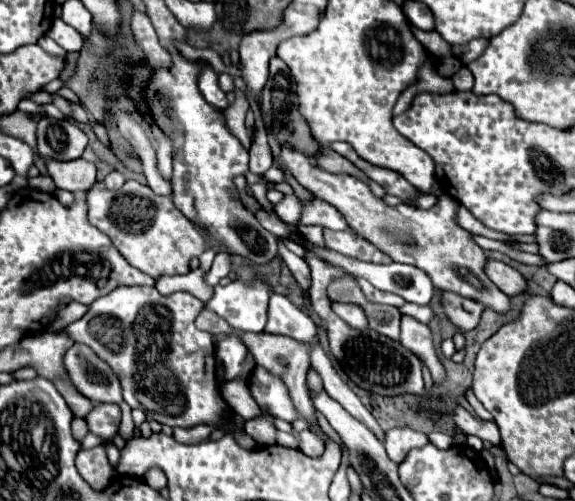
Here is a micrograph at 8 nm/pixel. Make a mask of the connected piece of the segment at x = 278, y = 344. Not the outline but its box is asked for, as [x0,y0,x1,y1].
[243,332,327,442]

